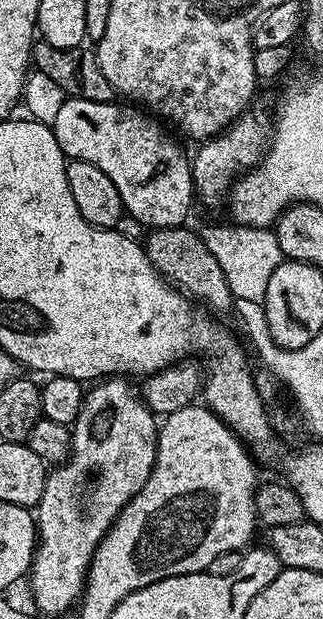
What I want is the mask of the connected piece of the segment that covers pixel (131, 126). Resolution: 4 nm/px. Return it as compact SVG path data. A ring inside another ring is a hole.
M66 99L51 125L59 146L69 160L91 162L91 166L99 166L99 170L103 170L103 174L107 174L107 178L115 182L115 190L119 190L128 219L130 216L131 219L146 224L146 229L149 230L182 227L189 216L189 207L193 200L195 204L190 157L187 152L185 156L184 150L160 128L162 125L152 115L136 107L125 109L117 103Z

